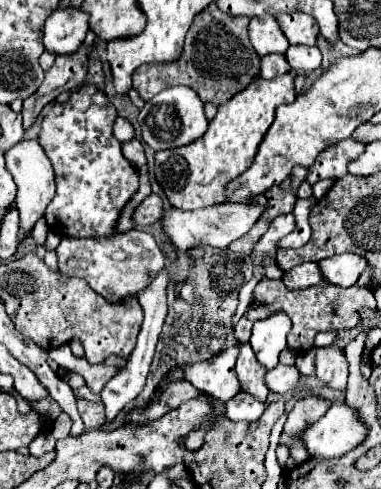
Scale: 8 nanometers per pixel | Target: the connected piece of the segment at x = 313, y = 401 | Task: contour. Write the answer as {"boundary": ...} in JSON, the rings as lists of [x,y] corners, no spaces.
{"boundary":[[[305,396],[287,414],[287,422],[285,422],[285,428],[283,428],[279,440],[283,446],[289,448],[295,464],[303,464],[305,460],[309,460],[309,452],[307,452],[301,436],[307,430],[307,426],[317,422],[327,412],[329,406],[331,406],[329,400],[323,400],[317,396]]]}

